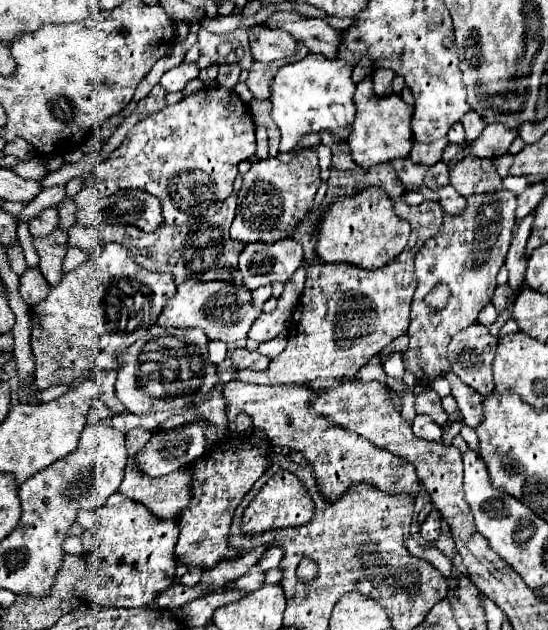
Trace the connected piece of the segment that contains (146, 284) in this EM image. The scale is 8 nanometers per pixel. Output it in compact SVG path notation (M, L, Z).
M108 244L98 256L90 256L80 268L66 272L58 286L54 286L48 298L30 310L32 326L32 352L36 358L36 386L46 390L54 384L72 384L74 380L86 378L88 372L118 370L120 354L134 344L150 326L156 324L160 310L164 310L168 298L176 294L172 274L156 274L138 266L132 256L120 244Z

